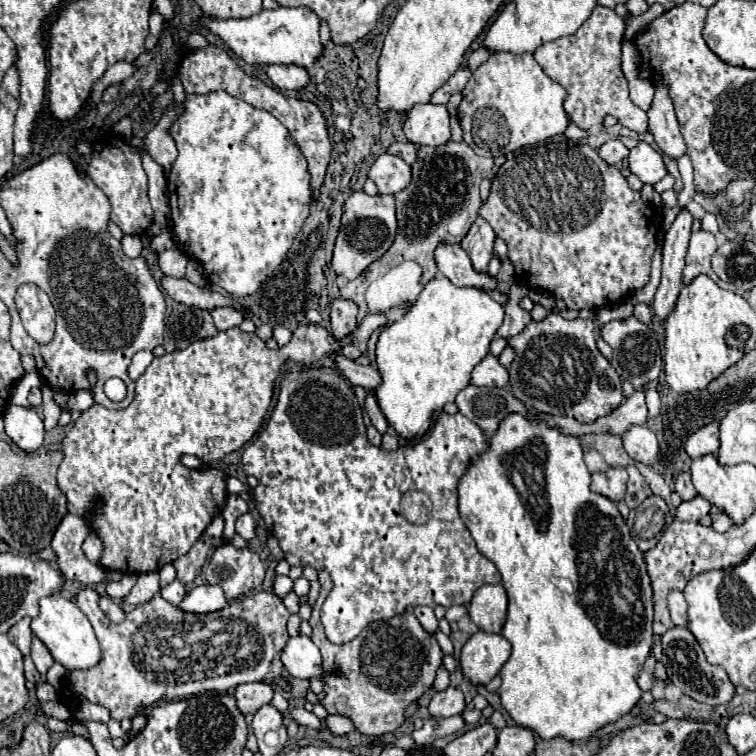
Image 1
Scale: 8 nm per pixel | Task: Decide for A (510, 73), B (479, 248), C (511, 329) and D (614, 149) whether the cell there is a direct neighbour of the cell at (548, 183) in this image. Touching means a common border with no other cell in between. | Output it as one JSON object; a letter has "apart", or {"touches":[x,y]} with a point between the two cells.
{"A":{"touches":[527,145]},"B":{"touches":[489,224]},"C":{"touches":[523,284]},"D":{"touches":[605,161]}}

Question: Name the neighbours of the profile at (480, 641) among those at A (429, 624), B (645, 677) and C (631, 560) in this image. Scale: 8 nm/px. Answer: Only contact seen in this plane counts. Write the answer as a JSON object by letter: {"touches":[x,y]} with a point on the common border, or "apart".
{"A":"apart","B":"apart","C":{"touches":[510,651]}}

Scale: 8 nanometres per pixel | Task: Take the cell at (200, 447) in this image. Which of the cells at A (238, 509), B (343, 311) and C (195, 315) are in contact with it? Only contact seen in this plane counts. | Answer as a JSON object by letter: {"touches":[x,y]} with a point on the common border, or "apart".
{"A":{"touches":[224,504]},"B":{"touches":[344,336]},"C":{"touches":[191,343]}}

